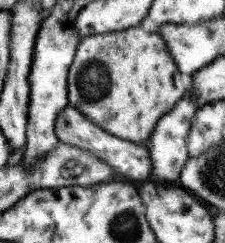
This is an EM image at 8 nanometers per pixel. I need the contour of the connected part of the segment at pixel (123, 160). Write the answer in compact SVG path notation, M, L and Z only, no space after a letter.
M70 104L57 114L55 134L59 141L65 141L65 143L75 145L81 149L87 149L89 153L93 153L104 163L109 163L119 174L135 178L135 180L137 178L147 178L147 176L151 175L153 163L151 163L151 155L149 155L147 143L123 140L105 132L105 130L93 124L83 113Z

